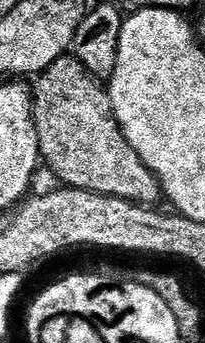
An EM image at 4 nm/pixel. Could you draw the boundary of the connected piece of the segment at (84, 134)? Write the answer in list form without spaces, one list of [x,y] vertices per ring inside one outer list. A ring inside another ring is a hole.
[[[72,55],[55,59],[32,82],[33,118],[42,162],[62,186],[118,197],[146,207],[162,200],[161,183],[127,143],[111,107],[109,90]]]

